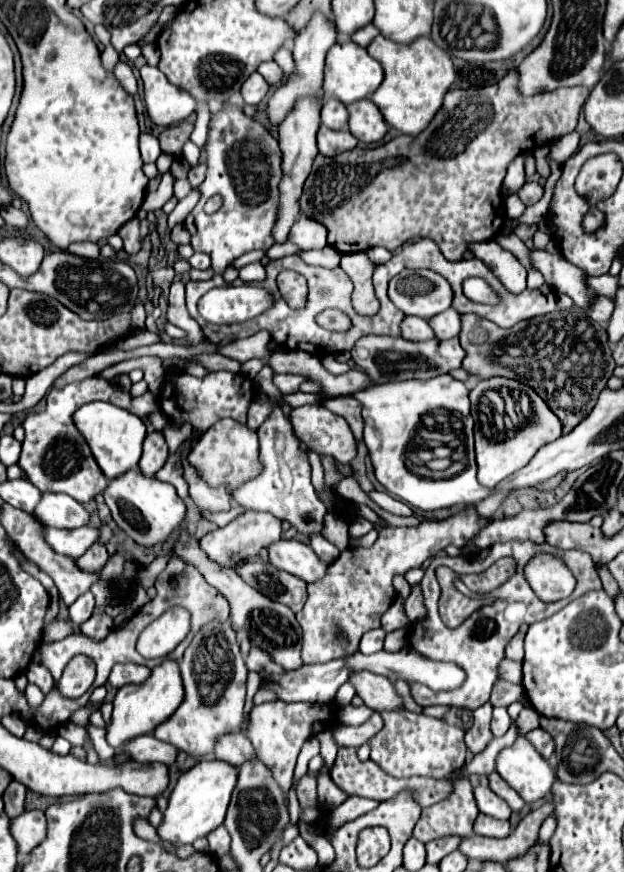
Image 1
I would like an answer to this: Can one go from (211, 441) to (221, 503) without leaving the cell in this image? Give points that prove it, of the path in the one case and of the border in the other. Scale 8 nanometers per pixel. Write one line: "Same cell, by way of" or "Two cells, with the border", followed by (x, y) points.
Two cells, with the border (192, 446), (188, 456), (190, 464), (193, 464), (199, 470), (200, 476), (206, 479), (210, 486), (227, 485), (228, 492), (231, 493)

